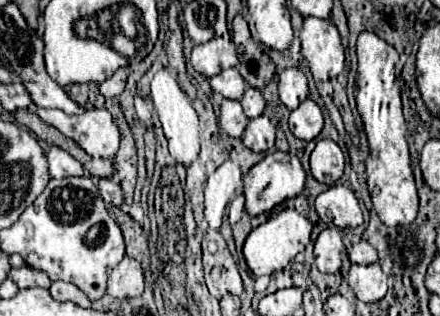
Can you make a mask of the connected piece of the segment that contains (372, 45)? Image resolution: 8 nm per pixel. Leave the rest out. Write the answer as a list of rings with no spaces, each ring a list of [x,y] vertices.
[[[361,32],[357,38],[357,58],[359,58],[359,72],[357,72],[355,100],[369,140],[369,156],[365,160],[365,166],[373,208],[385,226],[411,224],[417,216],[419,198],[409,162],[407,124],[401,112],[399,54],[391,44],[381,40],[377,34]]]

